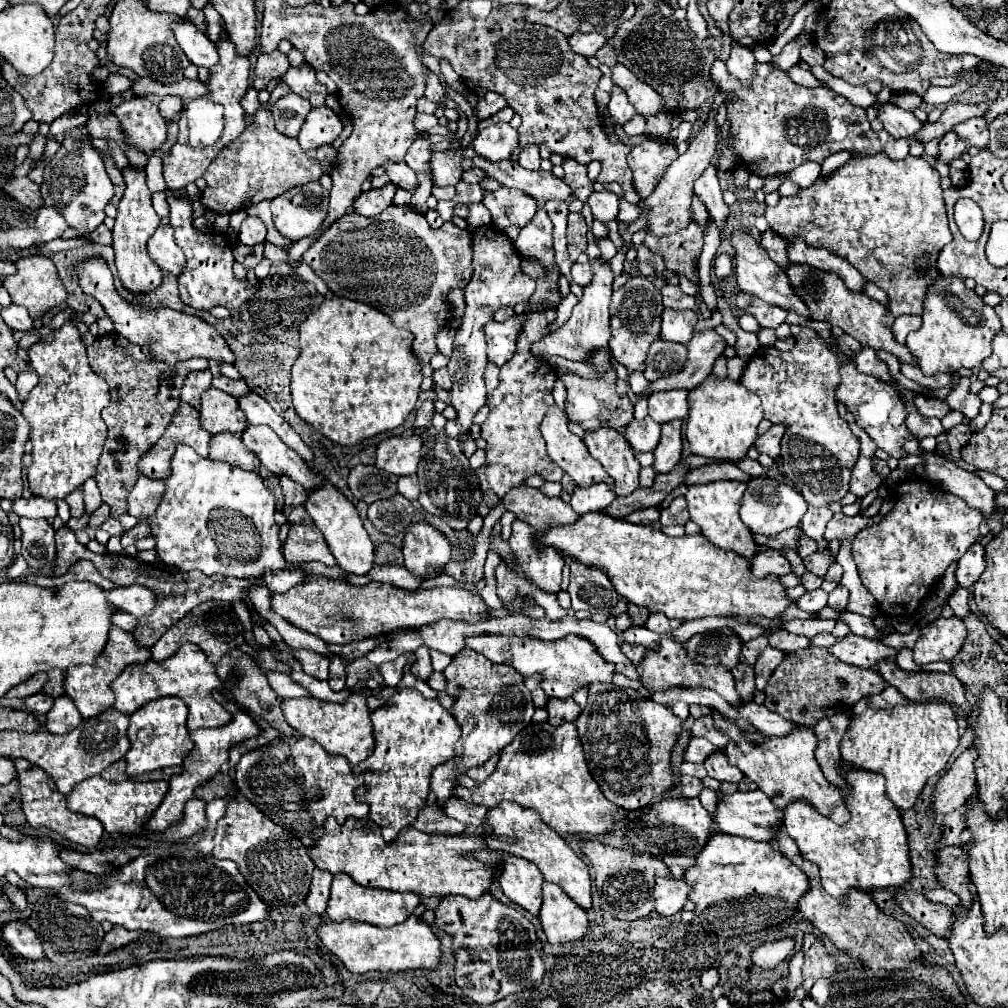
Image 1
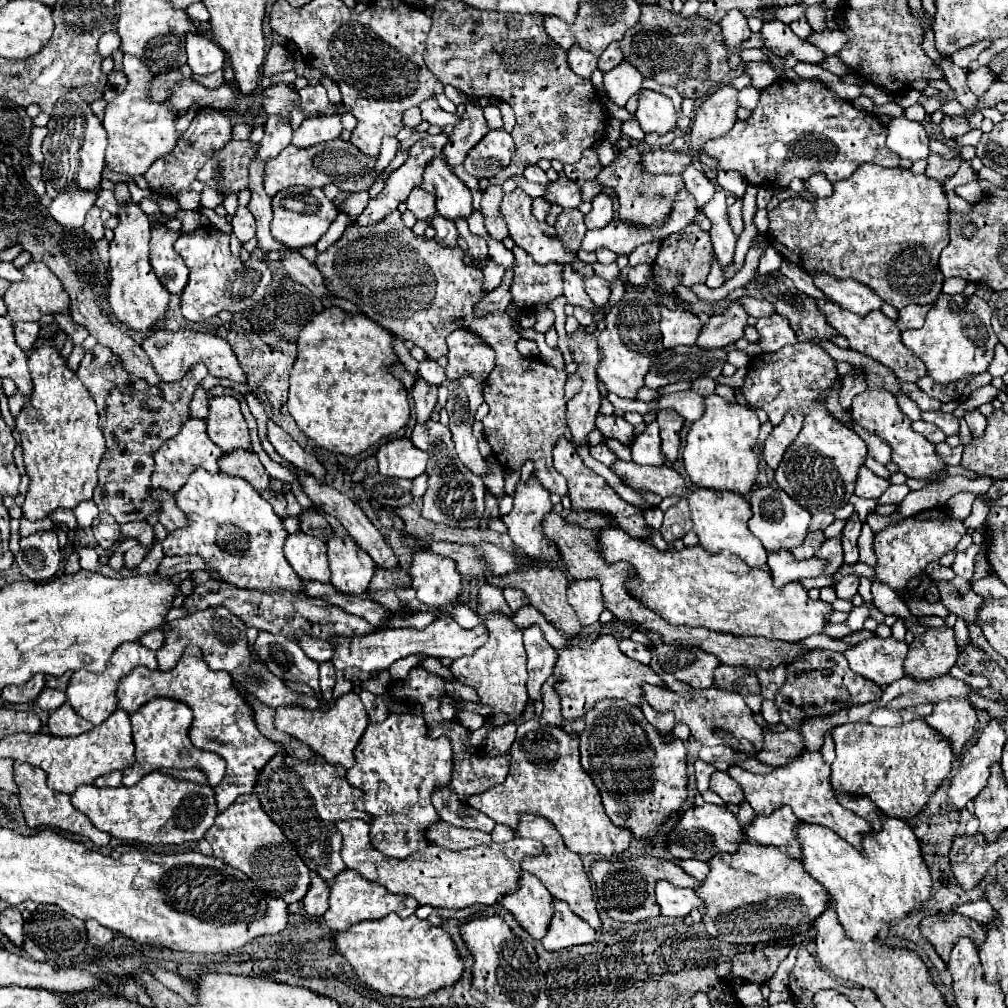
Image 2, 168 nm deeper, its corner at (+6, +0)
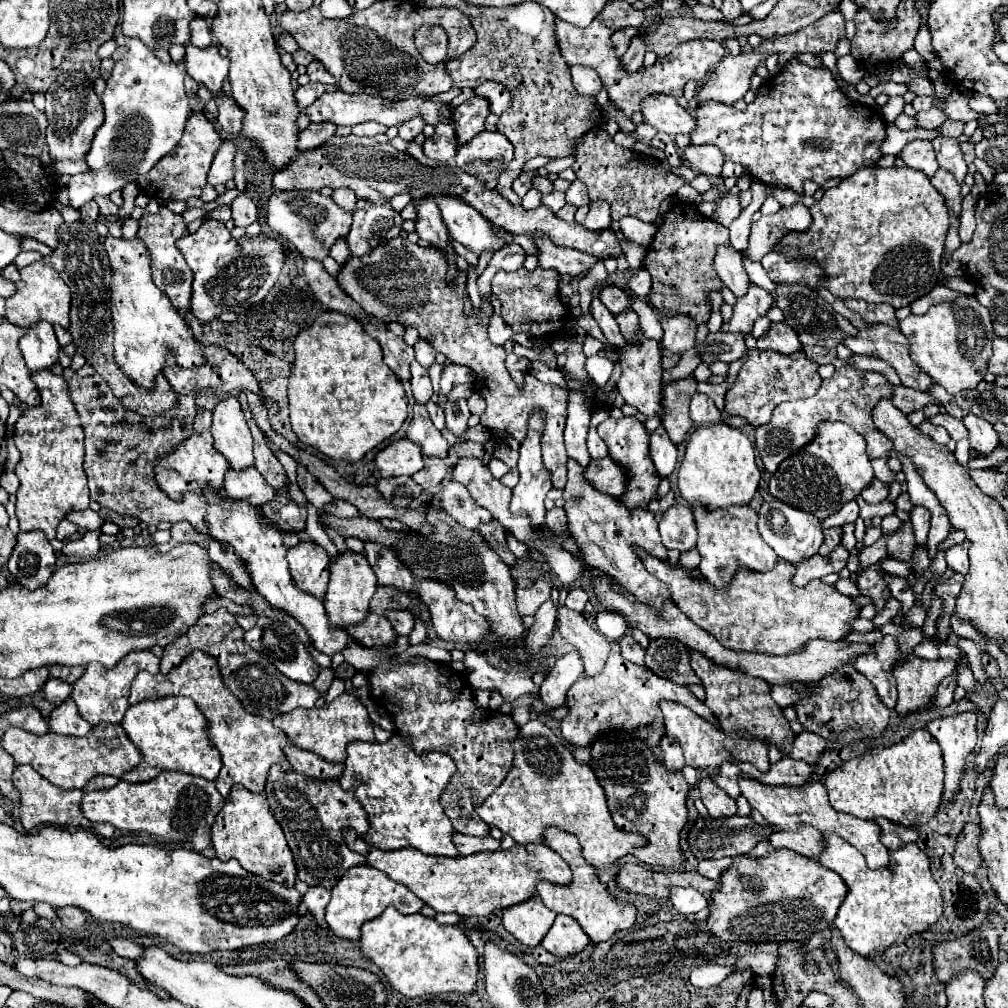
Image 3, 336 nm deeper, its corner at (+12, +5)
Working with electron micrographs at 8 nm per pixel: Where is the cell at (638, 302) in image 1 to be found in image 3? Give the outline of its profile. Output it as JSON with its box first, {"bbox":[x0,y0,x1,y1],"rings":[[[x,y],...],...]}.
{"bbox":[616,333,662,417],"rings":[[[640,333],[640,345],[626,345],[624,351],[616,351],[620,355],[622,363],[622,377],[618,393],[624,397],[624,401],[632,407],[636,407],[646,417],[662,417],[662,367],[660,367],[660,347],[654,339],[646,339]]]}

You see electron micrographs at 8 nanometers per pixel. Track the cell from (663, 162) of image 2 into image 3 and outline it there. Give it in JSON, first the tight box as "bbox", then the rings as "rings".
{"bbox":[684,145,726,177],"rings":[[[702,145],[702,147],[688,147],[684,149],[684,159],[690,161],[690,167],[694,171],[700,171],[710,177],[722,175],[722,165],[726,161],[724,153],[714,145]]]}

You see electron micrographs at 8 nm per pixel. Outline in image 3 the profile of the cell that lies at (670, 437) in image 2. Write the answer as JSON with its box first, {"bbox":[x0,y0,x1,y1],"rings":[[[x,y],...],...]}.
{"bbox":[662,377,696,445],"rings":[[[686,377],[678,379],[674,383],[668,383],[664,387],[664,411],[666,415],[662,417],[662,425],[666,427],[670,439],[680,445],[686,437],[686,433],[692,429],[692,419],[688,413],[690,407],[690,397],[696,393],[696,379]]]}

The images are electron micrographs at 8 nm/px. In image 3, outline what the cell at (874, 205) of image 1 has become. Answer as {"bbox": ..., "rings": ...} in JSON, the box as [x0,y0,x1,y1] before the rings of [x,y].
{"bbox":[780,167,950,309],"rings":[[[864,167],[856,175],[844,179],[838,187],[828,189],[824,197],[810,207],[814,223],[808,231],[786,235],[780,245],[794,245],[810,259],[824,263],[828,271],[828,291],[840,299],[864,299],[866,303],[890,303],[900,309],[924,297],[938,285],[944,239],[950,227],[944,197],[930,185],[928,177],[910,167]]]}

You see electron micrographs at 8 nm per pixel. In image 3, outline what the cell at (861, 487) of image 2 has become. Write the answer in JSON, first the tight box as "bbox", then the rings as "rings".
{"bbox":[862,479,888,503],"rings":[[[874,479],[872,487],[866,487],[862,491],[862,497],[864,497],[866,503],[882,503],[888,497],[888,485],[882,483],[882,481],[878,481],[878,479]]]}

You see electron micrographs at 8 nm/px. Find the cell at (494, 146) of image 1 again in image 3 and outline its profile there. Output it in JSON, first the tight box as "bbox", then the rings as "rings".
{"bbox":[456,131,514,181],"rings":[[[484,131],[484,135],[476,135],[472,141],[458,147],[456,165],[476,179],[494,181],[508,167],[514,157],[512,143],[502,133]]]}

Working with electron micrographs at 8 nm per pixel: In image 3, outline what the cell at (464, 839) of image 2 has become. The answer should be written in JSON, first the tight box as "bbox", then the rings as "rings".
{"bbox":[452,833,500,855],"rings":[[[454,833],[452,837],[456,849],[460,851],[460,855],[472,855],[472,853],[480,853],[480,851],[498,851],[500,849],[500,841],[492,839],[492,837],[466,837],[460,833]]]}

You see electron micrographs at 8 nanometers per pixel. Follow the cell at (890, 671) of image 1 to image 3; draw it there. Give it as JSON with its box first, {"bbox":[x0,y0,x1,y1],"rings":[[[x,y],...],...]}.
{"bbox":[926,713,976,803],"rings":[[[958,713],[946,719],[934,719],[926,727],[942,747],[944,755],[944,803],[954,801],[960,793],[960,779],[964,775],[966,759],[976,749],[976,715]]]}

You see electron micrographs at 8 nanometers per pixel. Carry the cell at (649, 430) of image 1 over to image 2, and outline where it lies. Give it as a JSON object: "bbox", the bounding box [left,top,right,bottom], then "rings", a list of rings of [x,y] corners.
{"bbox":[632,422,666,466],"rings":[[[658,422],[646,424],[646,430],[634,438],[632,446],[632,460],[646,466],[662,466],[666,464],[662,452],[660,452],[660,436],[658,436]]]}

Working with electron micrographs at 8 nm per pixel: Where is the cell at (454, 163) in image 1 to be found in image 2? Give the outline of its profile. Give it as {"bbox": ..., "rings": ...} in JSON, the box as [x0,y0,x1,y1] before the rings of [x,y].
{"bbox":[442,100,488,170],"rings":[[[468,100],[466,114],[462,116],[460,124],[456,124],[454,132],[448,136],[448,142],[442,152],[444,162],[450,166],[450,170],[464,162],[470,148],[474,148],[474,144],[478,144],[488,134],[488,130],[488,122],[482,114],[478,100]]]}

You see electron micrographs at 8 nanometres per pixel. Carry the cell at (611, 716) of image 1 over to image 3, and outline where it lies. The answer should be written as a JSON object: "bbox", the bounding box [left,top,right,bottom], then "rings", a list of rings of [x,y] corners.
{"bbox":[590,737,688,869],"rings":[[[604,737],[596,741],[596,747],[592,747],[590,753],[594,757],[594,773],[606,791],[608,807],[616,827],[648,837],[648,847],[638,847],[632,851],[632,855],[644,865],[678,869],[686,861],[680,849],[680,833],[688,823],[688,783],[684,781],[684,775],[672,773],[662,763],[656,763],[652,751],[644,747],[644,741],[634,737]]]}

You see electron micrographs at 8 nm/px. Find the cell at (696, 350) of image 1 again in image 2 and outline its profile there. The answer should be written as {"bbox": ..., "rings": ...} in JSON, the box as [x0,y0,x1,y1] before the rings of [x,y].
{"bbox":[696,304,748,350],"rings":[[[732,304],[728,312],[724,312],[722,316],[710,316],[708,324],[704,324],[704,328],[698,334],[696,346],[704,350],[712,350],[732,344],[734,340],[742,338],[746,318],[748,314],[740,304]]]}

